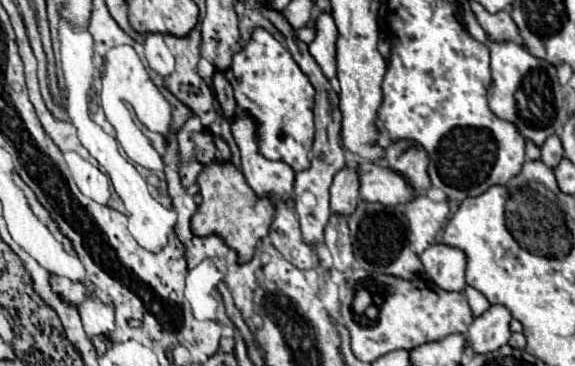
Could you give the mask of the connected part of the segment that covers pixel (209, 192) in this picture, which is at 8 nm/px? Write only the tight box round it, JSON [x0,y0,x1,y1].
[192,161,272,263]

